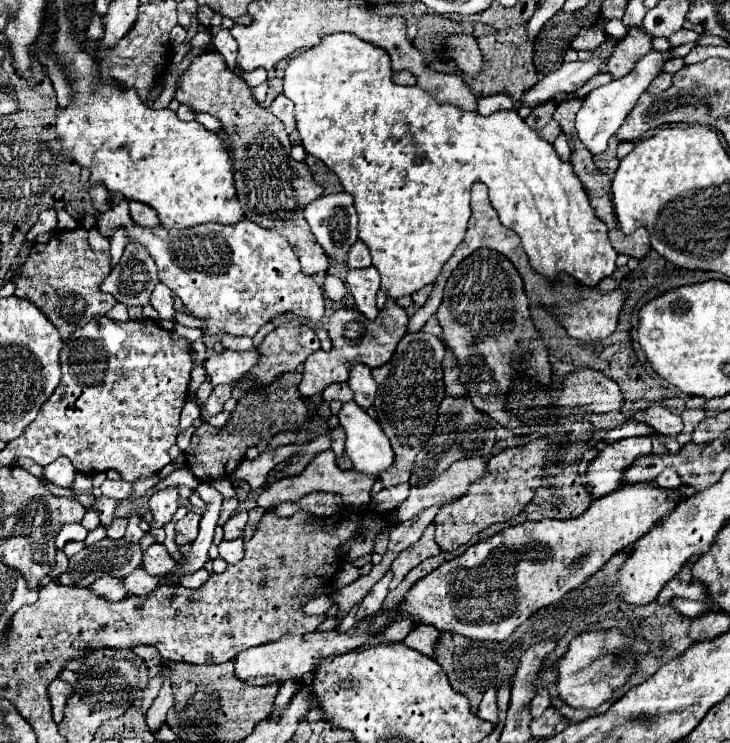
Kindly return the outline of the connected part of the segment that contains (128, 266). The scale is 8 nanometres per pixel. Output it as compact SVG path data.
M128 244L118 266L102 282L102 292L112 294L126 306L144 306L158 282L154 260L136 244Z

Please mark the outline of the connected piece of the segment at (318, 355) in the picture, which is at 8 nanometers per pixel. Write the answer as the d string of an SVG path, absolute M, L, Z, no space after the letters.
M394 300L386 302L386 308L378 314L378 318L374 322L366 320L366 316L362 316L356 310L348 310L348 308L336 310L328 324L332 350L330 352L318 350L306 358L304 374L302 374L302 382L300 382L300 394L310 398L334 382L346 382L350 376L350 364L354 364L354 362L366 364L368 368L378 368L378 366L386 364L392 358L402 336L408 332L408 320L410 320L408 312L404 308L400 308Z

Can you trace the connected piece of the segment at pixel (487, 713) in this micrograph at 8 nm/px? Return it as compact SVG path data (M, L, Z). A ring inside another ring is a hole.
M490 688L484 698L482 698L482 704L478 708L478 718L482 720L488 720L492 724L498 722L498 704L496 704L496 688Z

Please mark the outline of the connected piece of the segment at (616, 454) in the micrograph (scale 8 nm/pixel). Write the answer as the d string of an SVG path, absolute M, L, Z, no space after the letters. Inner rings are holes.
M650 436L640 438L624 438L608 444L598 456L590 462L586 470L588 488L592 498L600 498L620 488L622 472L626 464L632 464L638 456L648 456L652 452Z

